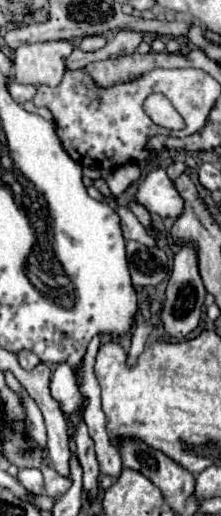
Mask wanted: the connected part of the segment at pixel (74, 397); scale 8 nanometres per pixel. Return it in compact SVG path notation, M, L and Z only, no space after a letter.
M59 365L51 377L51 397L61 405L61 409L65 413L71 415L71 421L73 421L73 439L75 439L75 433L77 433L77 427L81 423L81 417L79 417L79 407L81 407L81 393L79 393L79 387L77 387L77 379L75 379L75 373L69 365Z

